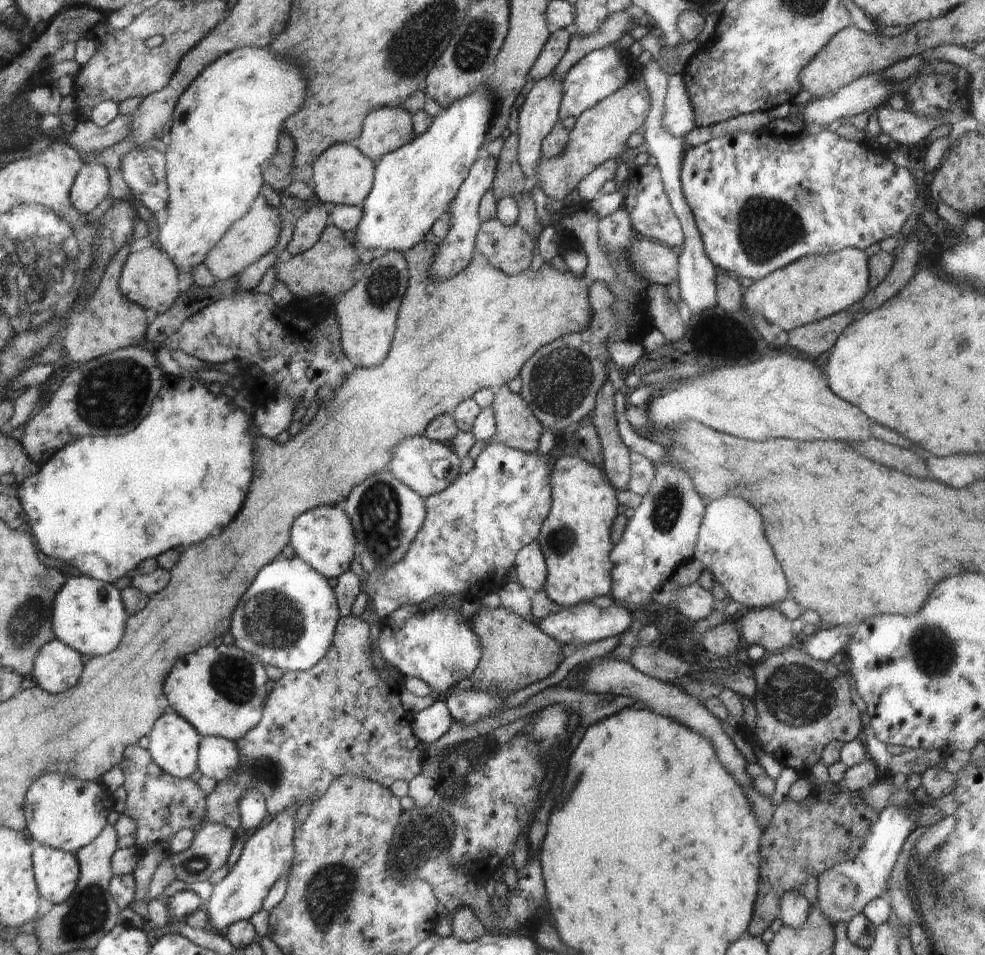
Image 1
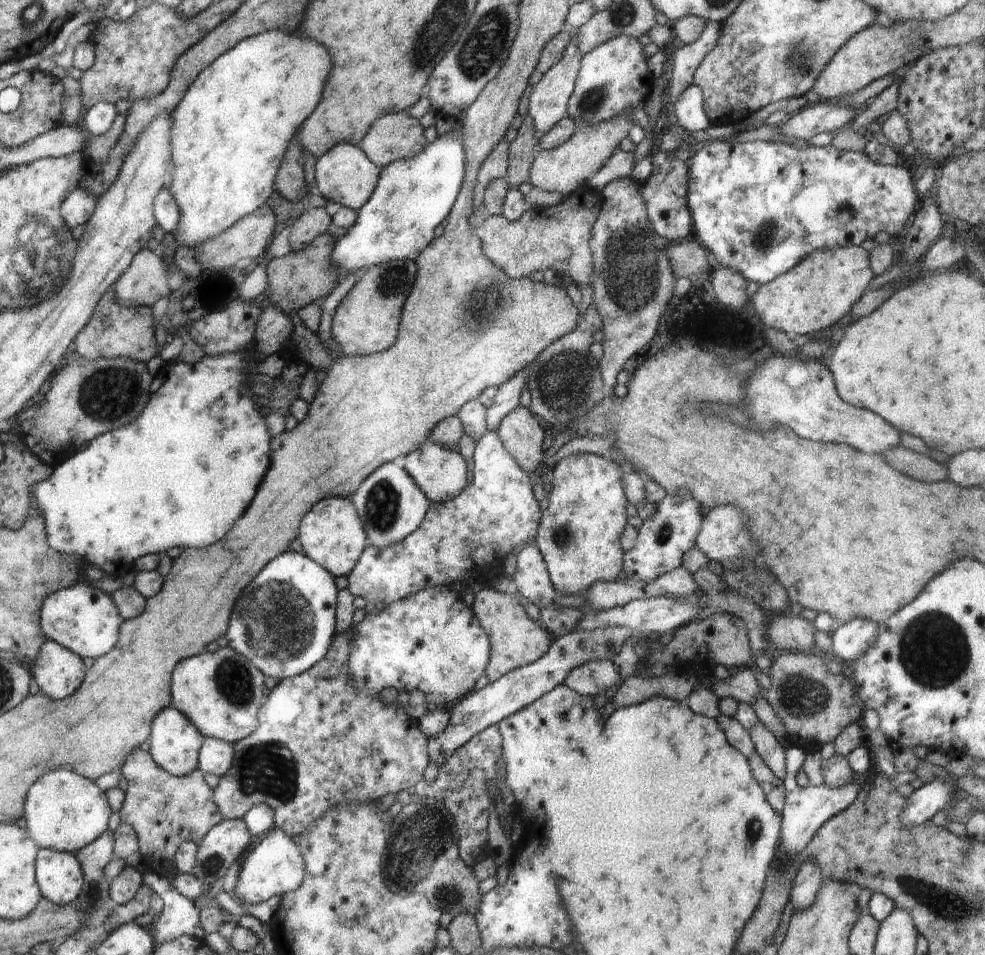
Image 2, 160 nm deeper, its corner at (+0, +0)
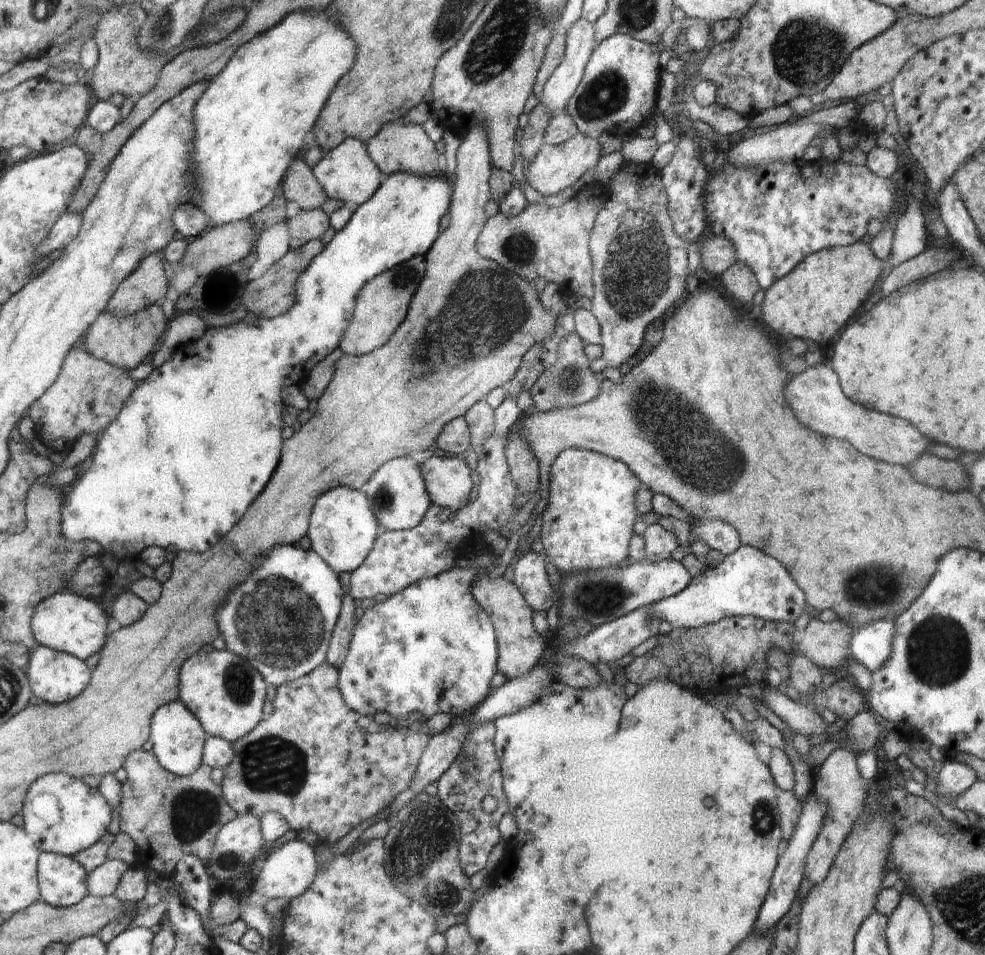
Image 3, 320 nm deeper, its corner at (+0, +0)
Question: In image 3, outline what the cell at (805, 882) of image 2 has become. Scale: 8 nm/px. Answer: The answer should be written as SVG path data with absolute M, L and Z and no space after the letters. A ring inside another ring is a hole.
M836 748L828 758L815 769L813 795L826 806L822 830L814 840L806 858L804 876L814 886L820 884L830 871L830 866L840 851L840 846L852 832L852 824L862 812L871 783L867 782L856 766L856 755L847 748Z

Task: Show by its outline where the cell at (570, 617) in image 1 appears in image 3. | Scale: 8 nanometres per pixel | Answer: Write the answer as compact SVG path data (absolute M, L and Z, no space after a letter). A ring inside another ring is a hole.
M741 545L735 552L726 555L722 564L708 567L706 572L691 578L682 592L652 604L650 610L654 618L670 623L675 629L698 628L728 616L747 615L772 622L794 623L807 606L804 592L778 560L756 548Z

